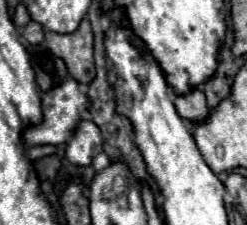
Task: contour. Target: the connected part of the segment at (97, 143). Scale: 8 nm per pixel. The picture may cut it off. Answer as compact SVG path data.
M81 121L75 129L71 141L67 141L67 159L73 165L87 167L93 163L93 157L103 151L103 137L99 127L93 121Z

